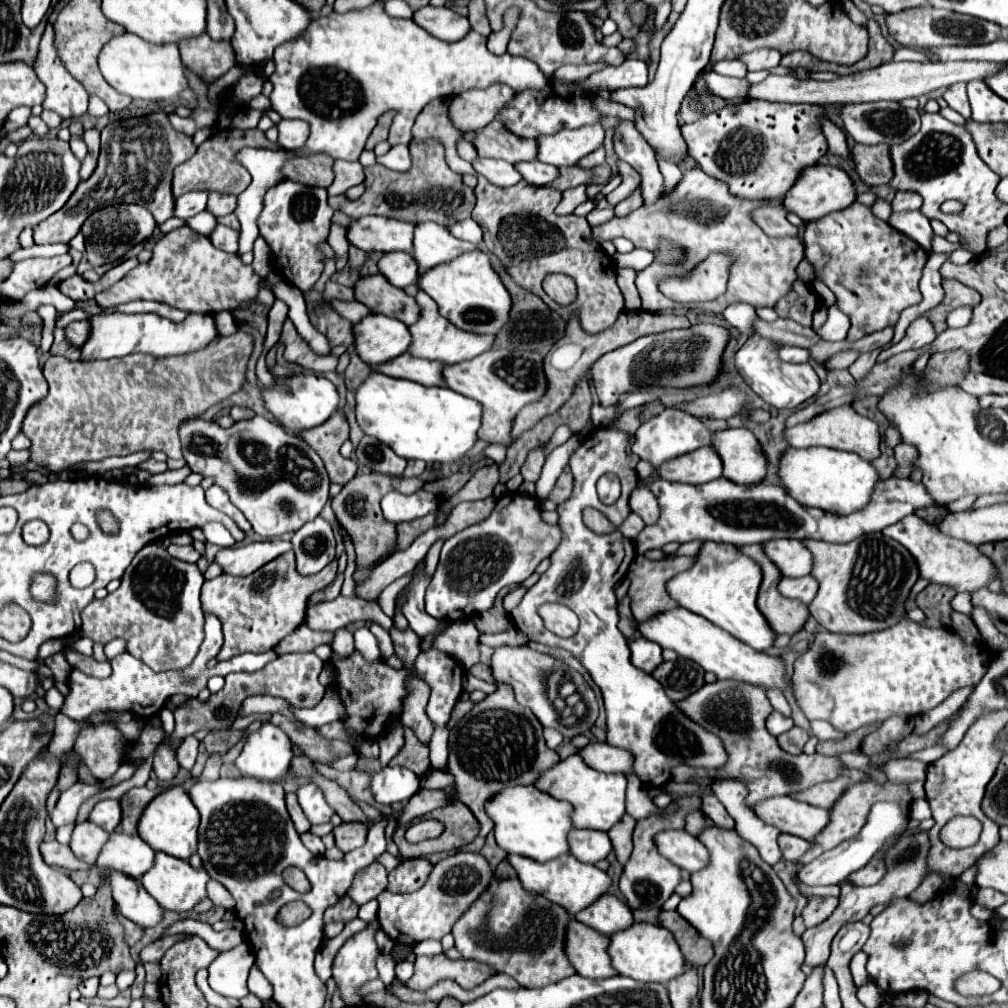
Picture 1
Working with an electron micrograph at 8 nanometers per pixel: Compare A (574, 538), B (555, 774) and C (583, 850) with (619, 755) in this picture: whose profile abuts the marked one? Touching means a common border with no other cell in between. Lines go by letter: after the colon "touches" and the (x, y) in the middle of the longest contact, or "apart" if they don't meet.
A: touches (626, 750)
B: touches (595, 768)
C: apart

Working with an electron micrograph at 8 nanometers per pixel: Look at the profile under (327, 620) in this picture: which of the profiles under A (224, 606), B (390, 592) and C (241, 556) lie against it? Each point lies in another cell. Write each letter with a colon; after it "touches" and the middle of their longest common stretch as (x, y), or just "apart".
A: touches (304, 615)
B: touches (382, 610)
C: apart

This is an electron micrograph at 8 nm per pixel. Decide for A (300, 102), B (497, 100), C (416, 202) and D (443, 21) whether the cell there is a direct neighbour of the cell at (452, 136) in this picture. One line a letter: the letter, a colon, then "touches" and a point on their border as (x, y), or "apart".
A: touches (420, 111)
B: touches (450, 119)
C: touches (443, 153)
D: apart

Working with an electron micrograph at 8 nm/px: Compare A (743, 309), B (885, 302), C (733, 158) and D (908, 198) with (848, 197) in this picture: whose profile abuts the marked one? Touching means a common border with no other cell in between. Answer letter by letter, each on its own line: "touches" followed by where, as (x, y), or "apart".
A: apart
B: touches (831, 212)
C: touches (798, 177)
D: apart

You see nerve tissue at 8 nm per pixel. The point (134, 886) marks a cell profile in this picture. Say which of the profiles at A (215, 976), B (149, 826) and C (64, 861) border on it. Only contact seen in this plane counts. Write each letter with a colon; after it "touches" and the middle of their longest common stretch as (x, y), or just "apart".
A: apart
B: apart
C: apart

